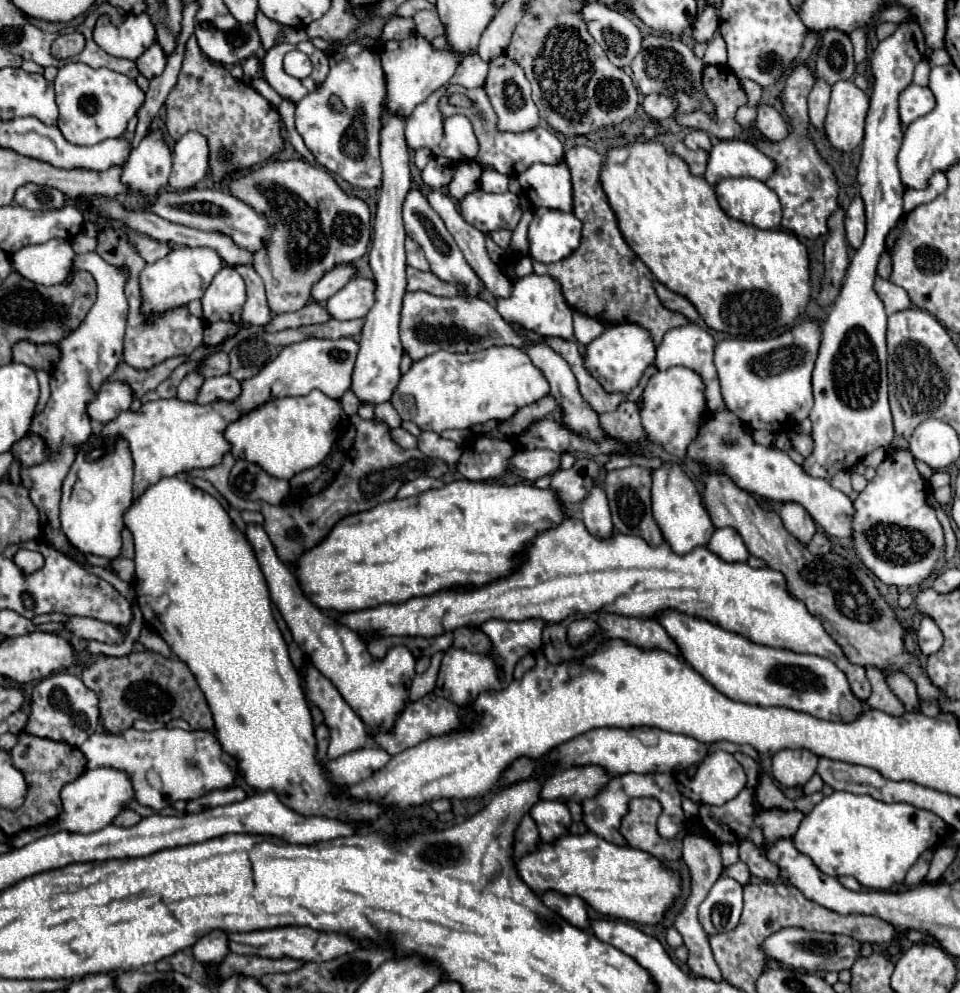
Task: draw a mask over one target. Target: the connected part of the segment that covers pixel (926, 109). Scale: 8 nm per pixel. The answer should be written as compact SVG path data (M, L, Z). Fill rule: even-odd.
M910 83L898 97L900 105L900 121L902 125L910 125L914 119L930 113L934 109L934 95L928 87L920 87Z

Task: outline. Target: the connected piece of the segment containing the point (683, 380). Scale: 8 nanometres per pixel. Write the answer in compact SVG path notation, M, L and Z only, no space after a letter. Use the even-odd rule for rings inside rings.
M670 367L666 371L658 371L654 377L650 377L640 403L640 417L648 439L662 445L668 453L680 459L684 459L686 447L698 435L698 429L708 413L710 411L706 407L704 381L696 371L688 367Z

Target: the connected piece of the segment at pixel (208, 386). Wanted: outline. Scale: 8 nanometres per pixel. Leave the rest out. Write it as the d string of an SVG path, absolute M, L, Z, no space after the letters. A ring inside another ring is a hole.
M220 375L220 377L210 377L204 381L198 393L198 403L206 405L212 401L232 401L240 395L240 381L232 379L230 375Z

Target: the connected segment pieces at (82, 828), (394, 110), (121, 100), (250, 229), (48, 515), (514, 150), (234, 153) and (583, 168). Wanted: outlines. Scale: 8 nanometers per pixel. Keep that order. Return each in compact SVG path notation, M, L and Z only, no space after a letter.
M96 767L96 769L88 769L84 771L84 775L80 775L74 783L68 783L62 789L62 813L56 821L36 827L36 829L28 829L22 831L20 835L16 835L14 839L10 839L12 847L24 847L30 841L52 833L52 831L76 831L76 833L88 833L88 831L98 831L100 827L106 827L108 823L112 823L112 819L126 809L126 805L134 799L134 791L132 791L132 781L130 775L126 771L120 769L112 769L112 767Z
M412 35L402 41L388 41L380 49L380 57L382 57L386 83L388 83L386 111L388 115L396 115L402 119L408 119L408 115L412 115L416 105L424 103L424 99L428 99L430 93L446 85L452 79L458 65L458 55L452 49L446 47L442 51L436 51L430 45L430 41L426 41L420 35Z
M66 63L54 79L56 105L60 109L58 127L64 139L74 145L96 145L110 137L122 137L128 121L144 103L144 93L136 81L110 69L92 69L86 63Z
M216 189L162 191L150 201L148 209L168 221L174 221L174 223L180 223L180 225L186 225L192 229L220 231L220 233L228 235L238 247L242 247L250 253L264 249L264 245L270 243L270 239L272 239L272 227L270 227L268 219L264 219L264 215L256 213L252 207L248 207L244 201L236 199L232 193L222 193Z
M84 253L76 255L74 269L84 269L90 275L94 275L94 281L98 285L98 299L82 325L70 333L60 345L60 365L50 377L50 389L52 395L48 399L46 409L34 417L34 423L30 427L32 433L40 435L48 447L48 459L44 463L36 463L32 467L20 469L22 485L28 489L32 503L40 511L40 529L44 541L48 541L54 549L62 551L64 555L72 557L76 563L88 563L84 555L80 555L66 539L66 535L60 529L58 519L58 505L60 505L60 493L62 493L62 481L68 475L68 469L74 463L78 445L86 443L92 435L90 417L86 415L86 405L94 395L98 393L100 385L106 381L106 377L116 369L116 365L122 361L122 339L126 329L126 315L128 315L128 301L124 297L124 283L126 283L126 271L108 265L98 253Z
M450 85L446 89L446 93L452 93L452 89L458 91L458 93L464 93L472 101L472 107L454 107L448 101L444 101L444 97L442 97L440 111L444 115L462 113L472 121L478 143L480 143L480 151L478 151L478 157L476 157L478 163L492 165L502 175L508 175L508 177L514 175L516 177L516 175L520 175L520 171L526 171L532 163L562 163L564 161L564 147L558 141L558 137L554 133L550 133L548 129L536 127L536 129L530 129L530 131L524 131L524 133L500 133L496 129L496 113L494 113L494 109L488 101L488 95L482 87L468 91L468 89L462 89L458 85Z
M192 35L186 43L184 63L176 87L166 99L166 125L172 137L182 137L186 131L196 131L208 139L212 181L220 183L234 177L240 171L264 163L272 155L284 151L284 139L280 131L280 115L258 91L244 81L238 81L230 71L212 63L198 47Z
M580 145L580 147L572 147L570 151L566 151L566 165L568 165L568 171L570 171L570 177L572 177L572 195L574 195L574 209L572 209L572 213L584 223L584 227L582 227L582 241L580 241L580 247L570 255L570 257L566 257L566 259L562 259L562 261L558 261L558 263L550 263L550 265L546 265L546 263L540 263L540 261L536 261L534 259L534 273L536 275L550 275L552 279L556 279L558 283L560 283L560 289L562 289L562 295L564 295L564 299L566 299L566 303L574 309L574 311L580 311L580 313L584 313L584 315L590 315L590 317L598 317L600 321L604 321L606 325L622 325L622 323L636 323L636 325L640 325L640 327L644 327L644 329L648 329L650 331L650 335L652 335L652 341L658 345L660 341L662 341L662 337L664 337L664 333L668 331L668 329L674 329L674 327L680 327L680 325L686 325L688 323L688 319L684 317L684 315L680 315L680 313L676 313L676 311L668 311L662 303L660 303L660 299L658 299L658 295L656 295L656 291L654 291L654 287L652 287L652 283L654 283L654 277L652 277L652 273L650 273L650 269L638 259L638 255L626 245L626 241L622 239L622 233L620 233L620 229L618 229L618 223L616 223L616 215L614 215L614 211L612 211L612 207L608 205L608 201L606 201L606 195L604 195L604 191L602 191L602 185L600 185L600 167L602 167L602 155L598 155L594 149L590 149L590 147L584 147L584 145Z

